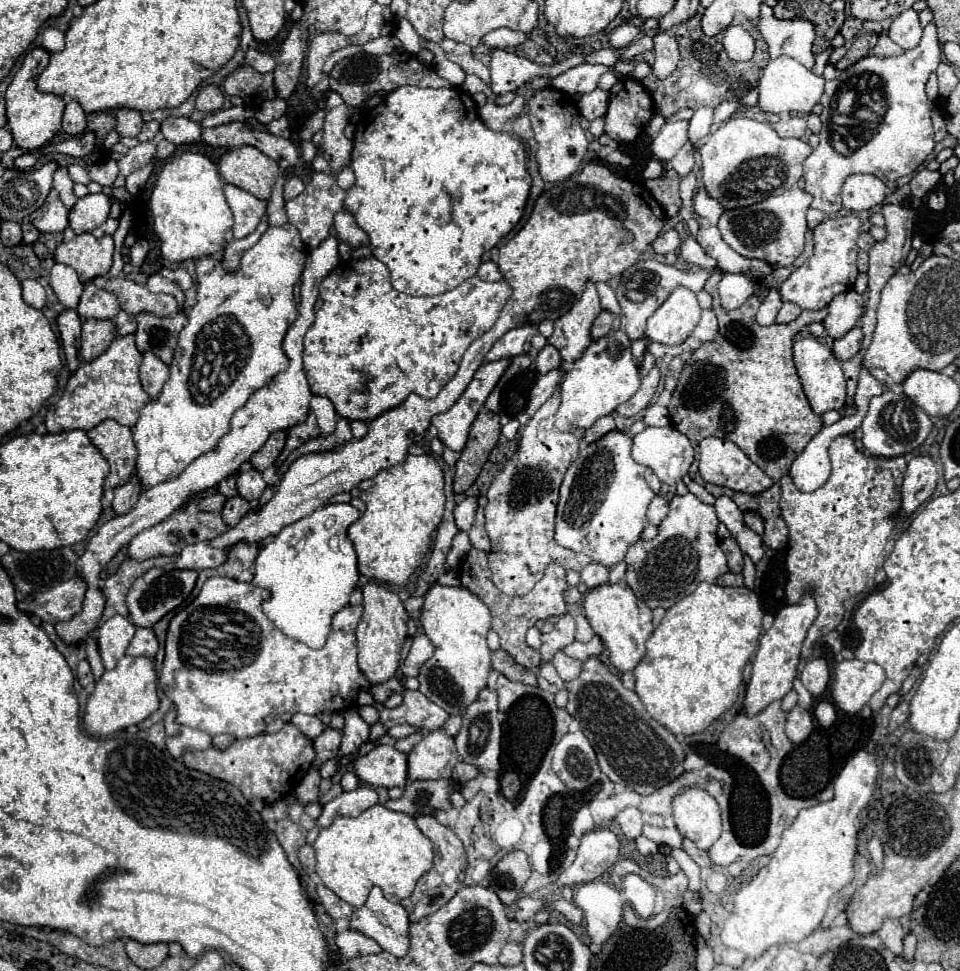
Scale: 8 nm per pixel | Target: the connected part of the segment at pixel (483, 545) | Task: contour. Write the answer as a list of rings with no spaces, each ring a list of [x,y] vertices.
[[[483,507],[477,509],[477,517],[475,517],[475,523],[469,531],[469,539],[471,539],[471,545],[477,547],[477,549],[483,549],[483,551],[489,551],[489,537],[487,537],[487,531],[485,531],[485,513],[483,513]]]

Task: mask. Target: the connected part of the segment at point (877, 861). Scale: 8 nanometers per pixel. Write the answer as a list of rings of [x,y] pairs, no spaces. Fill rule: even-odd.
[[[873,835],[871,837],[871,841],[869,841],[869,855],[871,855],[871,861],[873,861],[873,865],[875,867],[881,867],[881,859],[883,859],[883,849],[881,849],[881,841],[879,841],[879,837],[877,835]]]

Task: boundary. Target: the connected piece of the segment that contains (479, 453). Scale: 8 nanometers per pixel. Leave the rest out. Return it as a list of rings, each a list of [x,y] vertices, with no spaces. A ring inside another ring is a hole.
[[[479,411],[477,419],[471,425],[467,445],[455,463],[455,483],[453,483],[455,495],[465,493],[473,485],[491,449],[497,445],[499,435],[501,435],[499,415],[489,411]]]

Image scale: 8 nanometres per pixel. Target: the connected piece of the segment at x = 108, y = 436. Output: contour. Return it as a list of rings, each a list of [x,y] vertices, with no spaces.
[[[103,421],[91,431],[87,431],[91,443],[99,449],[99,453],[109,461],[109,475],[105,477],[105,489],[123,485],[135,471],[137,449],[133,443],[133,433],[129,427],[119,425],[117,421]]]

